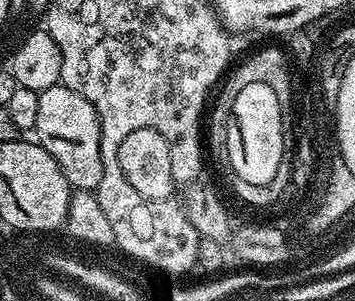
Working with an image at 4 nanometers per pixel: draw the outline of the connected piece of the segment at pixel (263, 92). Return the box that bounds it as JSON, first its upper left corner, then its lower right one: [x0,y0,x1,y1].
[226,84,284,185]

